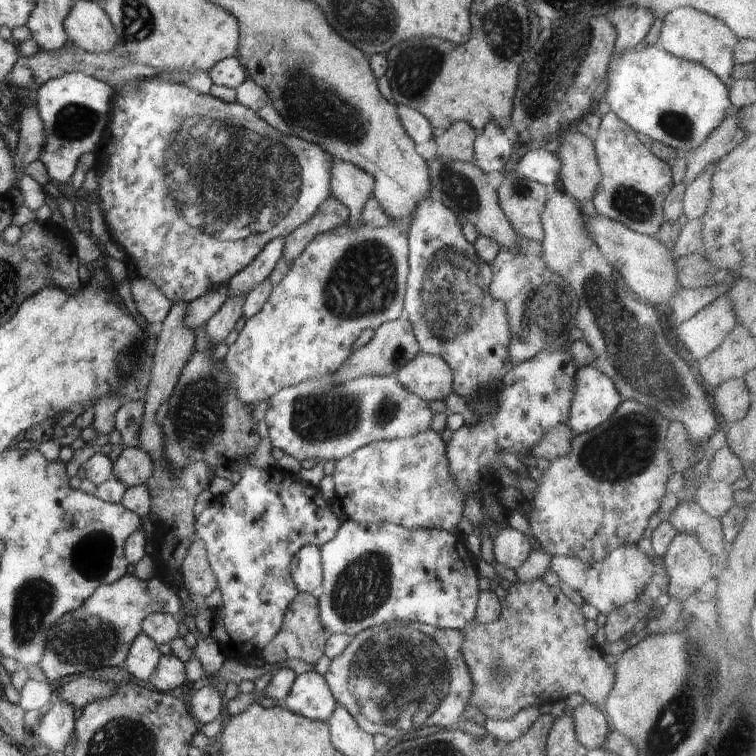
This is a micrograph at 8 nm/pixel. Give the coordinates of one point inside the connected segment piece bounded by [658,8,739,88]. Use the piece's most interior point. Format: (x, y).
(686, 33)

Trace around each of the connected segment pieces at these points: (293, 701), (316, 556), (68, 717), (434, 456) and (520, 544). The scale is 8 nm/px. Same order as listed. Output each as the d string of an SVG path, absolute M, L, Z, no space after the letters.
M306 672L296 676L285 708L312 721L327 723L337 708L325 676Z
M307 545L292 558L290 573L295 588L318 599L321 596L323 569L319 548Z
M59 700L46 714L43 714L35 735L41 743L54 752L64 752L75 734L75 707Z
M431 429L410 439L369 443L349 456L336 460L332 477L336 487L335 501L344 509L348 520L362 523L375 523L381 520L407 530L439 529L453 533L463 518L465 496L452 475L446 444L441 440L441 436Z
M509 526L502 527L494 537L494 558L510 569L518 569L531 554L533 547L528 534Z

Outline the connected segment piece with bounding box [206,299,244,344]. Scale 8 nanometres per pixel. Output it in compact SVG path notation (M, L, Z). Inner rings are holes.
M227 299L224 305L206 322L206 333L212 341L225 342L242 316L244 299Z

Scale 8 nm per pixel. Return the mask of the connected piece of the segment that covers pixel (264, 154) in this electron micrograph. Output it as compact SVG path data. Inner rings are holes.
M159 76L134 79L133 83L122 85L118 90L114 89L114 92L108 125L103 131L103 136L96 149L92 152L95 155L93 169L96 170L100 179L100 185L96 191L99 197L99 205L103 211L111 240L122 248L124 254L128 257L128 264L136 267L137 277L149 281L155 288L158 288L158 291L165 298L168 298L168 301L173 305L176 303L192 303L200 296L206 295L209 291L218 289L221 285L228 283L228 280L238 275L261 254L264 246L267 246L276 238L286 237L303 223L308 222L316 214L320 204L331 195L329 181L333 158L324 150L320 150L316 144L312 144L312 142L306 142L306 140L294 138L292 135L277 132L272 126L261 120L256 115L256 111L240 105L237 101L225 102L218 100L218 98L213 98L210 94L202 95L183 83L165 81ZM164 160L166 160L166 178L164 180L168 184L168 192L170 192L172 200L168 198L168 194L164 190L164 182L162 182L162 176L164 176L162 162Z

